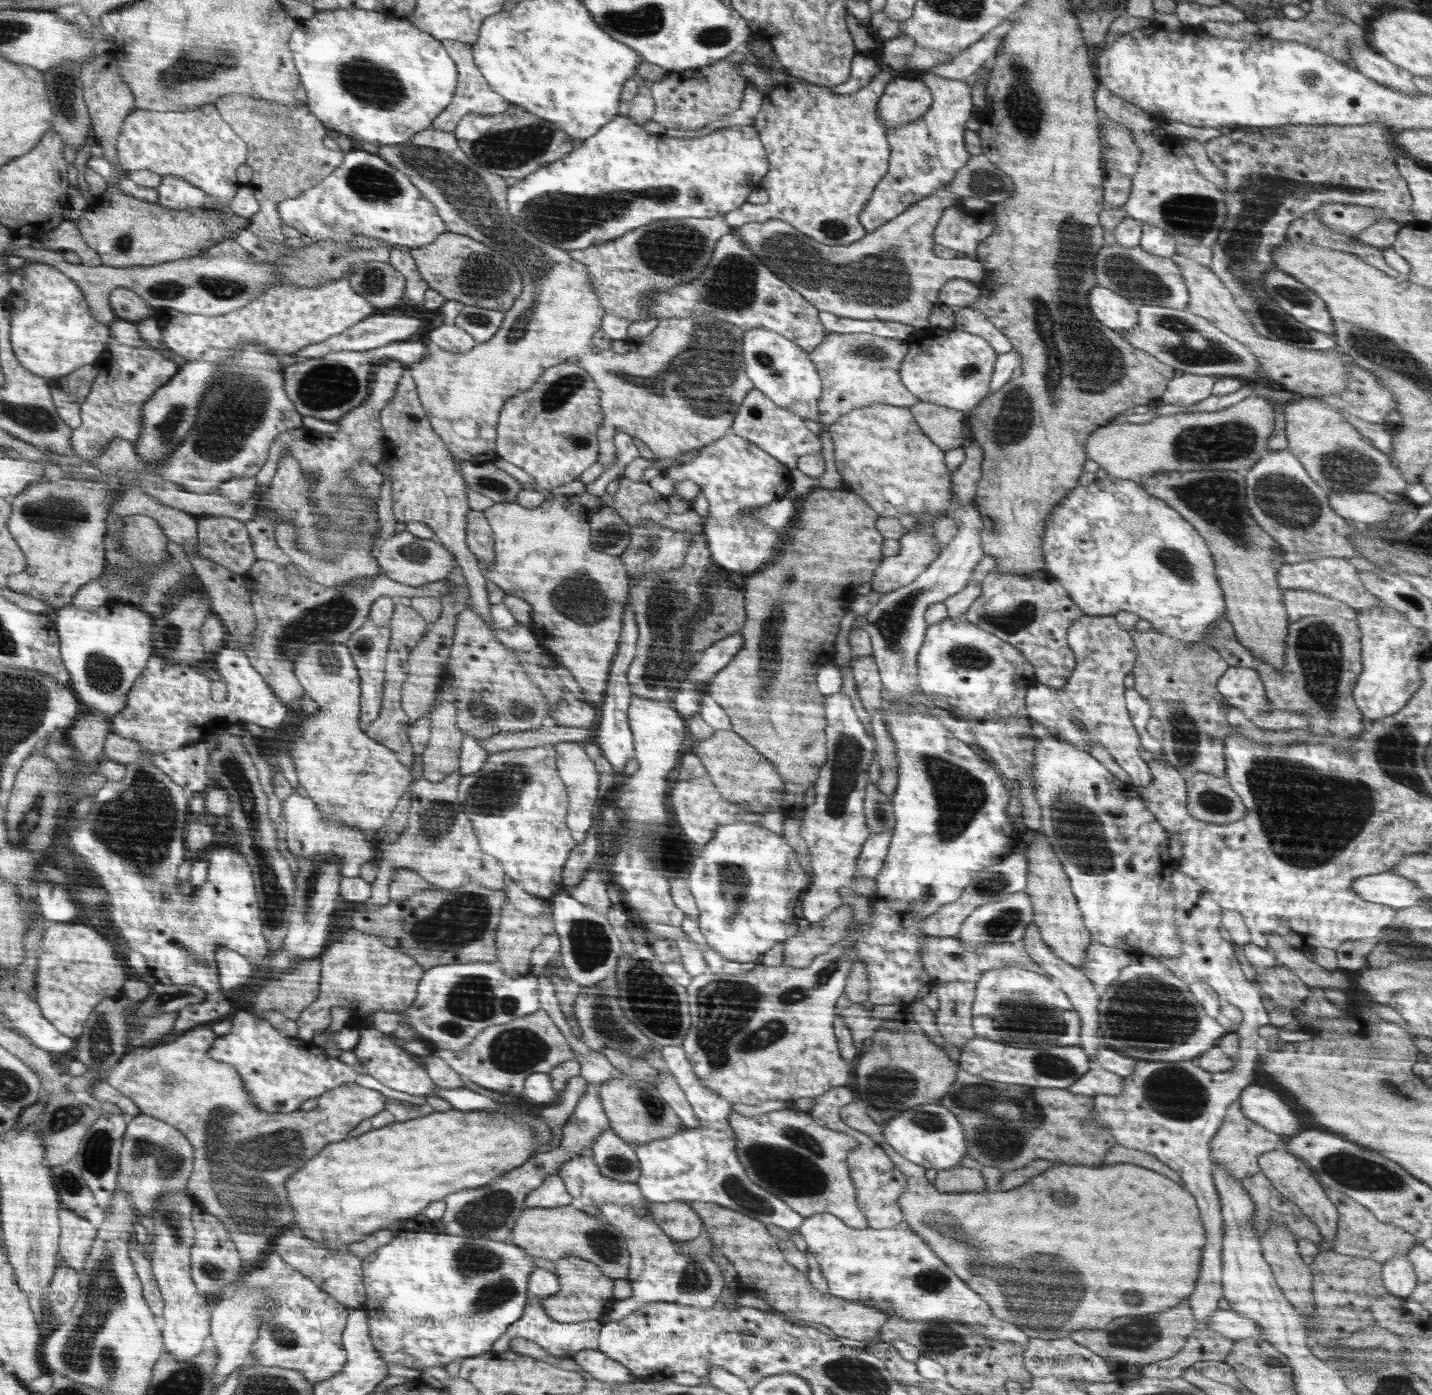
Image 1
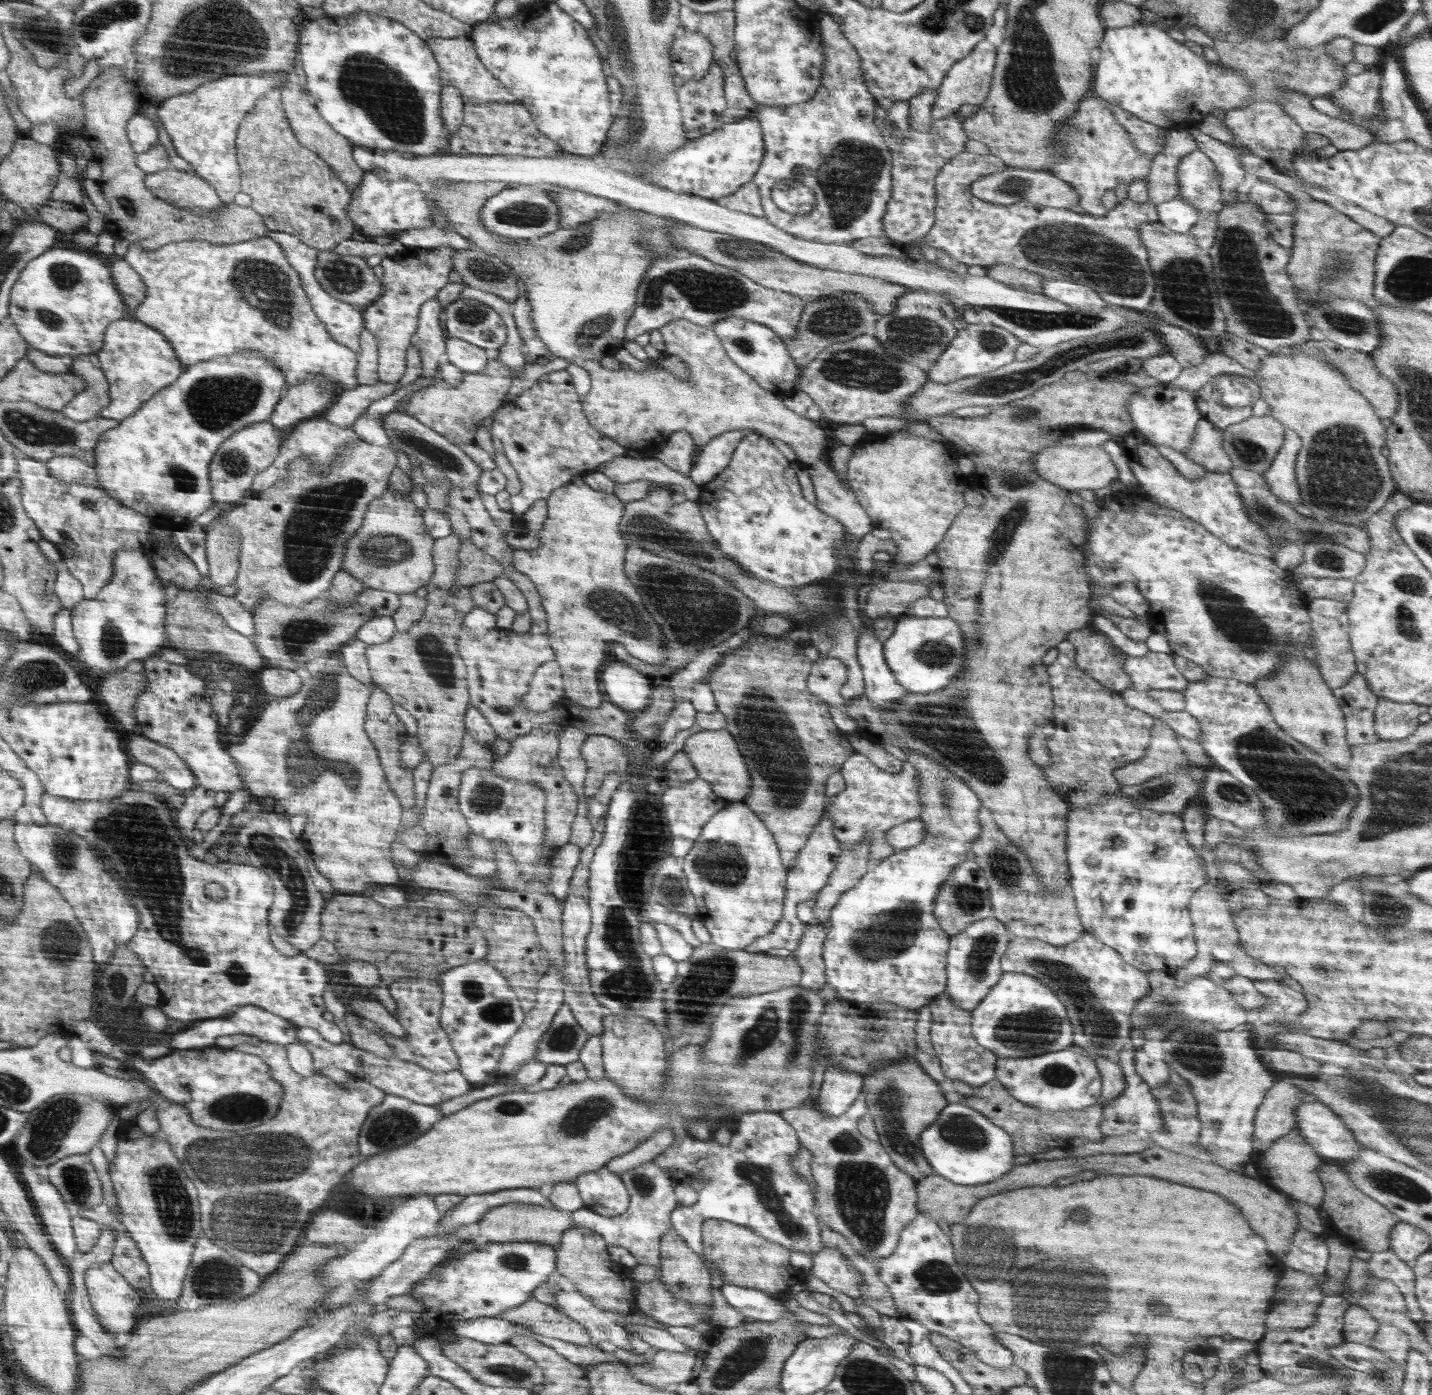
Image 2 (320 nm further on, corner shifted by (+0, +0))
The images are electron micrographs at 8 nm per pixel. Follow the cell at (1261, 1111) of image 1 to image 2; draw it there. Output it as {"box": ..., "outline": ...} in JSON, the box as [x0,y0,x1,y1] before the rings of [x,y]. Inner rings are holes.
{"box":[1294,1102,1363,1161],"outline":[[[1303,1102],[1295,1115],[1294,1129],[1325,1161],[1354,1161],[1363,1148],[1338,1113],[1324,1103]]]}

